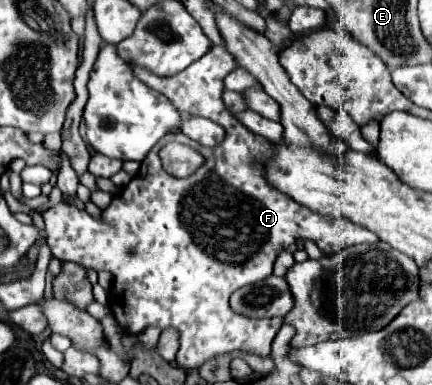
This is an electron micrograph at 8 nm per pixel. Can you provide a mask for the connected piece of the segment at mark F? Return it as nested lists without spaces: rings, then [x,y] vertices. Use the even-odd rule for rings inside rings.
[[[212,46],[200,60],[192,62],[188,68],[174,76],[156,76],[150,70],[130,64],[134,76],[138,76],[144,84],[150,88],[162,92],[168,96],[178,112],[190,112],[194,116],[210,118],[216,124],[220,124],[226,130],[226,138],[216,148],[200,146],[198,142],[190,140],[184,134],[170,134],[164,136],[142,160],[138,174],[130,180],[130,184],[112,198],[110,206],[102,210],[100,218],[90,216],[86,210],[78,210],[74,205],[64,202],[48,208],[44,216],[46,234],[48,234],[48,246],[52,250],[52,256],[66,262],[82,264],[84,268],[100,268],[114,276],[114,284],[108,292],[108,306],[114,310],[114,318],[106,314],[100,324],[104,328],[104,336],[114,352],[122,352],[120,336],[122,330],[126,334],[142,334],[146,328],[156,326],[160,330],[174,328],[180,334],[180,352],[178,352],[178,364],[186,368],[198,368],[206,360],[230,354],[230,350],[248,350],[258,356],[268,356],[272,348],[272,340],[278,334],[278,328],[282,326],[282,318],[274,320],[250,320],[246,316],[238,316],[228,306],[228,298],[234,290],[246,284],[254,284],[256,280],[264,280],[272,274],[274,260],[278,256],[278,250],[282,252],[290,244],[294,244],[300,238],[310,238],[316,242],[316,246],[324,254],[334,254],[338,250],[346,250],[356,244],[364,242],[376,242],[378,236],[362,226],[356,226],[344,218],[328,218],[320,216],[300,204],[296,204],[290,196],[274,190],[266,184],[262,176],[262,168],[252,160],[252,156],[270,154],[272,148],[266,142],[264,136],[252,134],[248,128],[244,128],[224,106],[222,92],[224,92],[224,76],[232,72],[238,64],[234,64],[234,58],[226,48]],[[168,142],[182,142],[192,146],[204,156],[204,164],[194,172],[194,176],[188,178],[174,178],[162,168],[160,162],[160,148]]]

